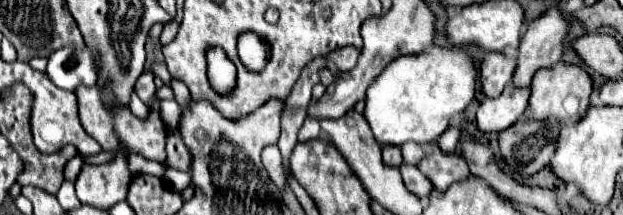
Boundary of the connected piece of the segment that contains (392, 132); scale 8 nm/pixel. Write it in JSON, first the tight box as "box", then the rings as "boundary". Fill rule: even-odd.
{"box":[365,46,477,146],"boundary":[[[437,46],[417,56],[401,56],[387,64],[381,76],[371,84],[365,98],[365,112],[371,130],[381,146],[401,146],[407,140],[427,144],[437,140],[455,114],[463,112],[475,96],[477,68],[465,48]]]}

